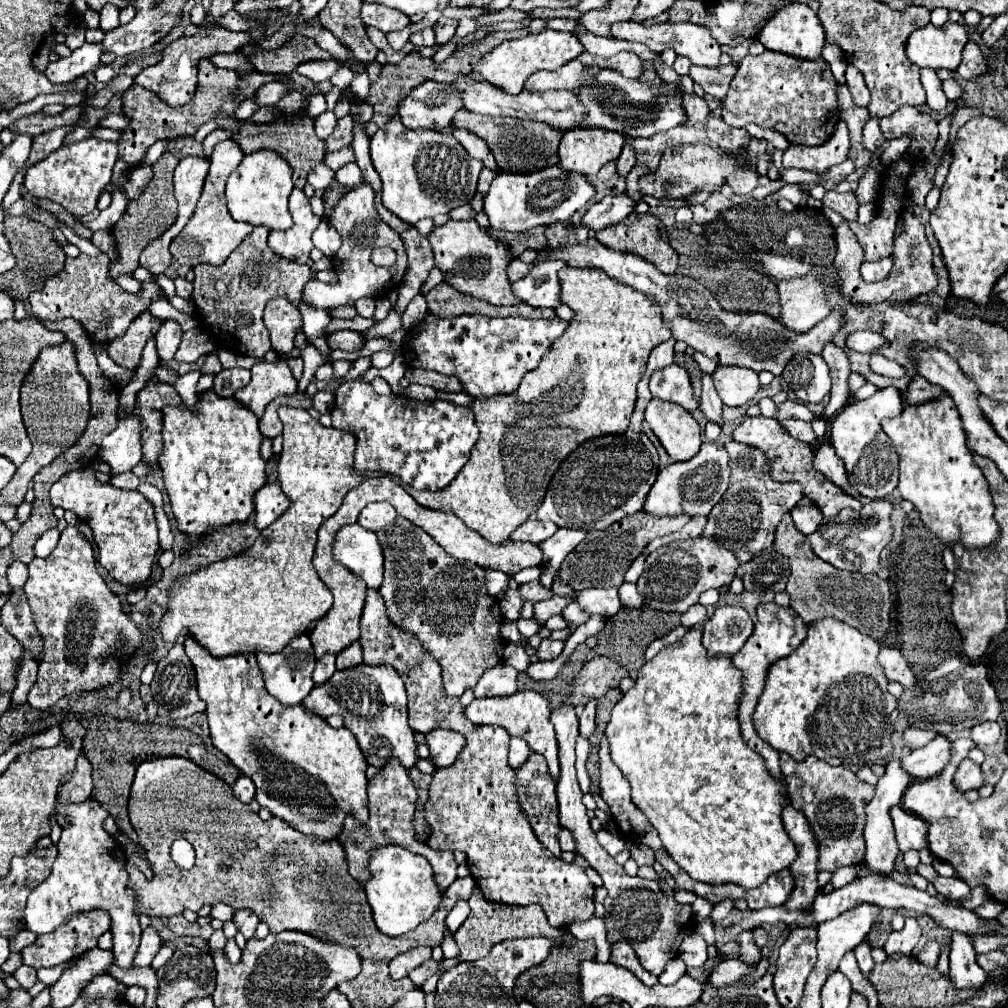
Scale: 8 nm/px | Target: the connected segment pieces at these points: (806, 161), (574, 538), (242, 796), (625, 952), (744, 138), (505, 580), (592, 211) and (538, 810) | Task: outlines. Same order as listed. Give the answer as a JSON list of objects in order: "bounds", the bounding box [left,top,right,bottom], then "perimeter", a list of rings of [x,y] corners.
[{"bounds":[782,121,850,173],"perimeter":[[[838,121],[836,131],[830,141],[818,147],[788,147],[782,157],[782,167],[804,167],[816,173],[824,173],[830,165],[842,163],[848,157],[850,141],[848,141],[848,127],[844,121]]]},{"bounds":[540,529,588,579],"perimeter":[[[558,529],[550,539],[540,543],[544,551],[544,567],[548,567],[548,573],[542,573],[542,577],[552,579],[552,573],[560,567],[564,557],[586,539],[588,531],[584,529]]]},{"bounds":[232,775,256,803],"perimeter":[[[240,775],[240,777],[236,779],[236,783],[232,785],[232,791],[234,791],[234,795],[236,795],[242,803],[250,803],[256,789],[254,789],[252,779],[248,779],[246,775]]]},{"bounds":[610,943,658,985],"perimeter":[[[612,943],[612,955],[610,955],[610,961],[614,965],[620,965],[620,967],[626,967],[630,969],[644,985],[654,985],[658,983],[658,977],[654,977],[652,973],[644,971],[644,967],[640,967],[640,961],[636,959],[636,953],[632,951],[632,947],[628,943]]]},{"bounds":[708,117,748,153],"perimeter":[[[710,117],[708,119],[708,139],[720,149],[728,153],[736,153],[748,143],[748,133],[746,129],[736,129],[736,127],[726,125],[720,117]]]},{"bounds":[486,569,510,599],"perimeter":[[[486,569],[486,591],[488,595],[496,597],[496,599],[504,599],[506,591],[508,591],[508,583],[510,583],[510,577],[504,575],[502,571],[488,571]]]},{"bounds":[582,195,636,233],"perimeter":[[[628,195],[604,197],[582,215],[582,225],[588,227],[588,231],[598,233],[604,227],[620,223],[624,217],[628,217],[634,211],[634,205],[636,203]]]},{"bounds":[516,753,562,857],"perimeter":[[[534,753],[530,755],[530,759],[516,769],[516,787],[518,787],[518,797],[520,797],[520,803],[522,803],[522,809],[524,813],[528,815],[534,831],[536,831],[536,837],[544,843],[546,849],[550,849],[556,857],[562,855],[562,849],[560,849],[560,843],[558,843],[558,831],[562,829],[560,827],[560,819],[558,819],[558,801],[556,801],[556,785],[548,773],[548,765],[546,761]]]}]

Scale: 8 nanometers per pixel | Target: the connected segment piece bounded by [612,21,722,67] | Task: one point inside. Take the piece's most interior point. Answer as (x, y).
(695, 42)

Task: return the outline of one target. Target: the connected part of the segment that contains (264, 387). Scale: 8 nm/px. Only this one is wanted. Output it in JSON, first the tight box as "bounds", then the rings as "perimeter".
{"bounds":[234,359,298,417],"perimeter":[[[276,359],[274,363],[256,363],[250,371],[250,383],[236,391],[234,397],[244,403],[256,417],[262,417],[264,407],[274,397],[296,393],[298,381],[294,379],[286,359]]]}

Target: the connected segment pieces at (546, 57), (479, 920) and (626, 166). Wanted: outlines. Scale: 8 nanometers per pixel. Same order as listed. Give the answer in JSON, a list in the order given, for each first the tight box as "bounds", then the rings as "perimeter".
[{"bounds":[472,29,584,93],"perimeter":[[[544,29],[536,35],[526,35],[522,39],[512,39],[504,41],[502,45],[494,47],[490,53],[486,53],[472,69],[472,75],[476,79],[484,79],[492,85],[498,85],[506,89],[508,93],[520,93],[524,89],[526,79],[540,69],[558,69],[560,65],[576,59],[584,51],[582,43],[578,41],[576,35],[564,33],[564,31],[554,31],[554,29]]]},{"bounds":[454,887,562,961],"perimeter":[[[476,887],[472,891],[472,897],[468,903],[470,903],[470,915],[460,925],[460,929],[454,933],[454,941],[460,947],[460,957],[458,957],[460,961],[476,961],[476,959],[488,955],[492,945],[506,941],[506,939],[534,937],[534,935],[558,939],[562,935],[562,929],[552,927],[544,915],[544,909],[540,909],[538,905],[516,907],[516,905],[506,905],[506,903],[492,903],[492,901],[484,899],[480,887]]]},{"bounds":[618,139,636,177],"perimeter":[[[628,139],[626,145],[624,145],[624,149],[622,149],[622,155],[618,157],[618,169],[620,169],[620,173],[626,177],[630,173],[630,169],[634,167],[634,163],[636,163],[636,149],[632,145],[632,139]]]}]

